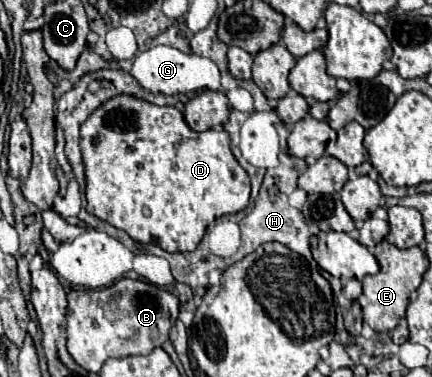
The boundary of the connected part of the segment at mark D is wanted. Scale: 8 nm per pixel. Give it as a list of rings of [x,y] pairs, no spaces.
[[[119,94],[111,100],[107,100],[105,104],[101,104],[83,124],[81,124],[81,152],[83,152],[83,164],[85,164],[85,196],[87,196],[87,212],[125,230],[135,242],[139,244],[157,244],[163,246],[163,250],[167,252],[191,252],[199,246],[201,238],[205,236],[205,228],[219,216],[225,214],[237,214],[239,210],[243,210],[249,204],[249,194],[251,194],[251,186],[249,186],[249,176],[247,172],[239,166],[239,162],[233,158],[231,154],[231,146],[229,146],[229,134],[225,130],[217,132],[217,130],[205,130],[205,132],[193,132],[187,122],[183,120],[183,114],[175,108],[175,106],[155,106],[149,102],[141,102],[135,96],[127,96],[127,94]]]

